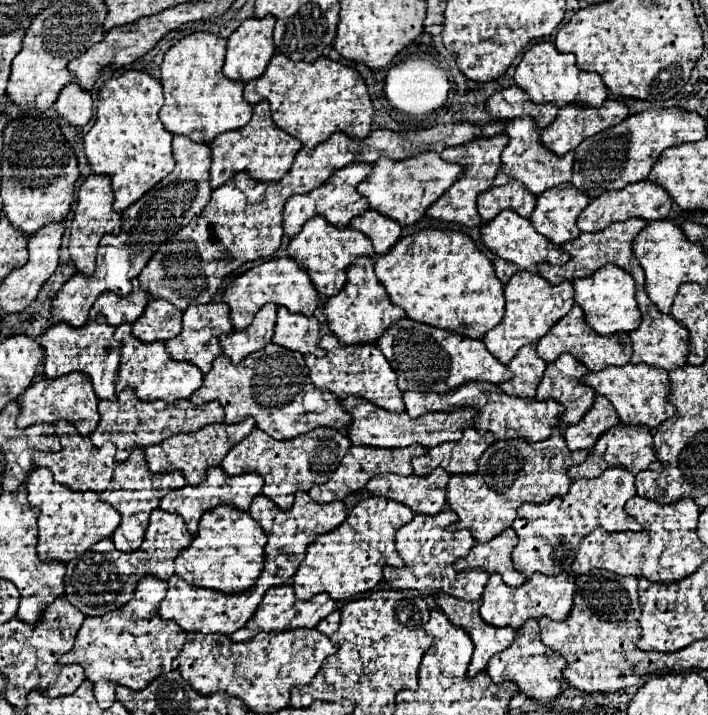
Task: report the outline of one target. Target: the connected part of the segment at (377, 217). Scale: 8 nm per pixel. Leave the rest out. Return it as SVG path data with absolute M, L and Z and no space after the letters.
M368 210L362 216L356 216L350 222L350 226L360 230L362 234L366 234L372 240L374 252L378 256L388 252L402 234L402 228L396 220L390 220L388 216L382 216L380 212L374 212L374 210Z

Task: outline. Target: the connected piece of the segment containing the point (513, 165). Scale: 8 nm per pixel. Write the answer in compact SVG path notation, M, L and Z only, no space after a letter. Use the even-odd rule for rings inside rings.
M522 116L516 120L510 120L506 126L506 134L510 136L508 146L502 152L502 174L522 182L534 196L540 192L560 186L564 182L570 182L572 176L572 164L574 164L574 152L568 152L566 156L552 156L546 146L540 140L540 128L530 120L530 116Z

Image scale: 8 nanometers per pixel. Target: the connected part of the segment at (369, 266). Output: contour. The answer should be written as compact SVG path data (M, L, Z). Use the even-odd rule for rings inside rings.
M358 256L346 270L346 284L336 294L324 302L324 316L332 334L342 340L342 344L374 344L376 338L398 318L406 316L402 308L394 306L386 296L386 290L374 274L374 258Z

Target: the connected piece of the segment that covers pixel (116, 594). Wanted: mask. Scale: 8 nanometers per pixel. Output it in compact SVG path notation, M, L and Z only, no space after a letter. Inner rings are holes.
M156 508L150 514L150 524L144 536L144 542L134 552L118 552L112 540L102 540L82 556L76 556L66 564L66 598L86 616L102 616L110 610L124 606L142 576L152 574L162 580L168 580L174 574L174 558L176 554L186 548L192 540L192 534L186 530L182 516L168 514Z

